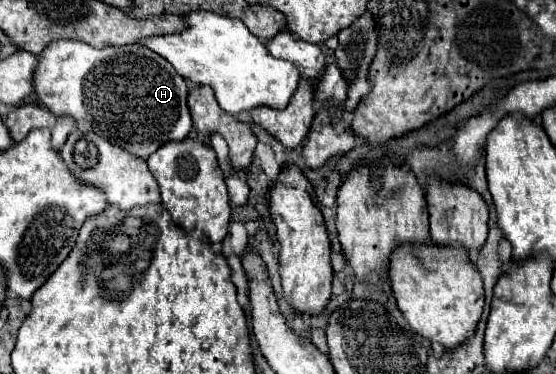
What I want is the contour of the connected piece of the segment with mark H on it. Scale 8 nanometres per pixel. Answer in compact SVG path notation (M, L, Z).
M54 41L42 53L36 67L36 95L40 101L60 117L72 117L82 133L96 133L102 139L126 149L128 153L146 159L158 147L170 141L182 141L192 129L192 119L188 113L186 81L174 71L174 67L162 59L158 53L146 49L140 43L124 47L94 49L78 41Z

